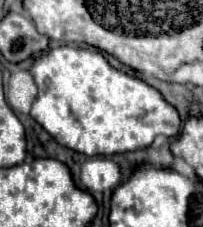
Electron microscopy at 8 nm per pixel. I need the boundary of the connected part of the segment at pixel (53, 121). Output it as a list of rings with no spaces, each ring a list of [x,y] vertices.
[[[54,48],[34,60],[30,74],[38,84],[38,98],[30,116],[58,144],[86,156],[134,152],[148,148],[158,134],[176,138],[182,130],[178,110],[154,86],[116,70],[94,48]]]

